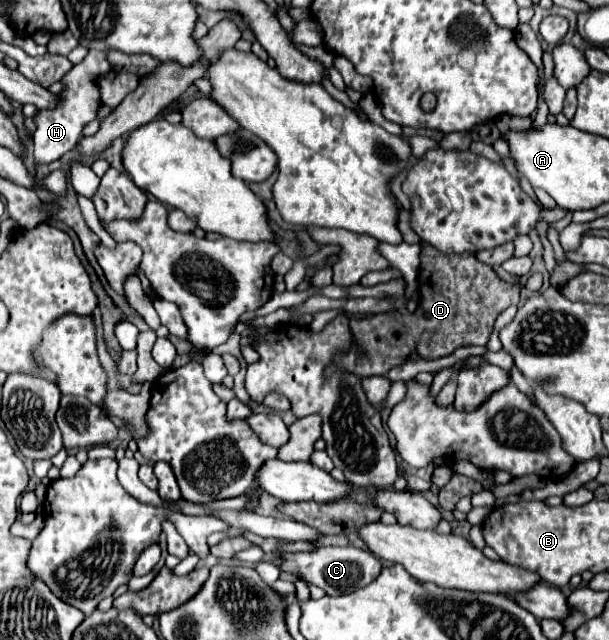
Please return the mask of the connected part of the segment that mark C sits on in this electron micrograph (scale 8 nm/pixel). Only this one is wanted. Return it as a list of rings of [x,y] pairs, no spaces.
[[[348,545],[348,547],[320,547],[312,553],[294,553],[286,555],[286,561],[280,565],[280,571],[288,571],[296,577],[304,577],[314,585],[322,587],[328,595],[344,595],[372,583],[380,575],[380,561],[366,549]]]

